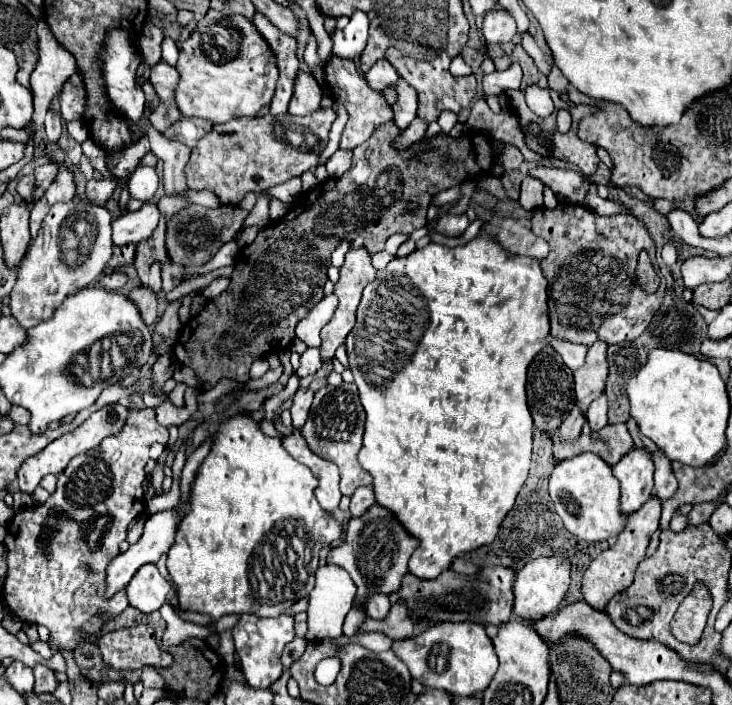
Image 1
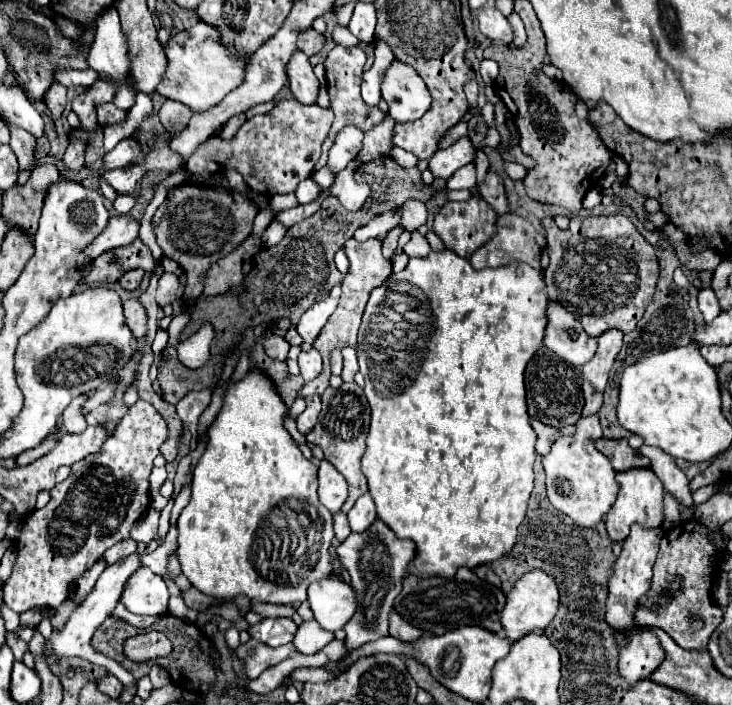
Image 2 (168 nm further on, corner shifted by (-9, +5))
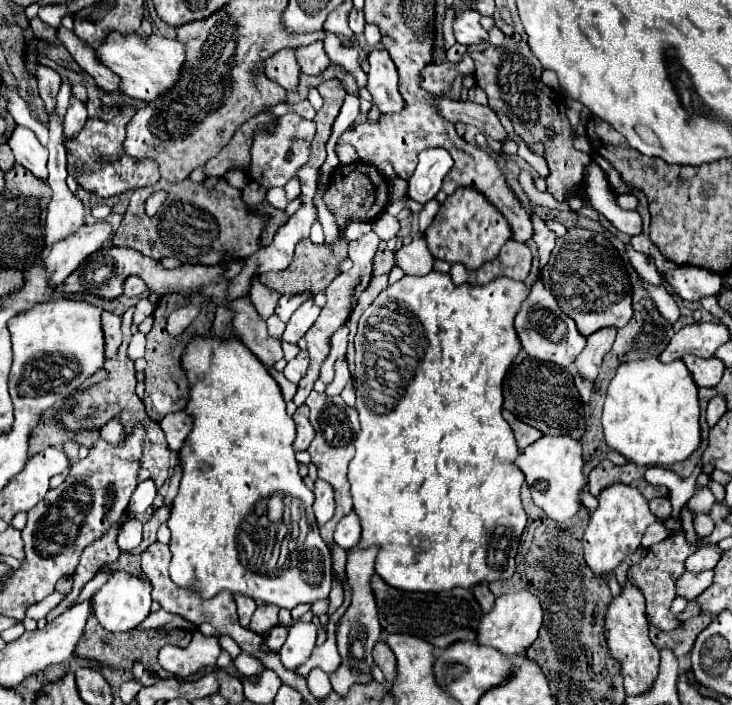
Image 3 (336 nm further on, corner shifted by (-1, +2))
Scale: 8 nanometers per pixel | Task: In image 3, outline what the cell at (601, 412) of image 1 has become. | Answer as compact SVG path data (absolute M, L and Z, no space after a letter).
M544 435L536 443L528 445L520 451L516 465L524 471L526 483L532 487L532 499L534 503L554 521L564 523L574 519L582 505L582 493L588 485L588 477L584 475L584 457L582 457L582 443L578 439L572 439L570 435L562 437L550 437Z

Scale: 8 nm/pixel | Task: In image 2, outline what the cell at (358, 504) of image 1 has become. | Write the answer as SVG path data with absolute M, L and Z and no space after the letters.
M364 494L356 500L354 508L348 512L348 524L352 532L366 530L376 520L376 508L370 494Z

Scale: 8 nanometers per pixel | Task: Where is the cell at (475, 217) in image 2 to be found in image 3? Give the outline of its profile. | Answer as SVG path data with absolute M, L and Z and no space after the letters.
M474 189L454 191L442 203L432 225L424 233L428 249L436 259L448 261L450 265L464 263L470 269L478 269L478 265L484 265L486 261L490 261L490 257L496 257L498 249L510 237L512 233L510 227L506 225L506 219L490 203L486 203L486 197L482 197Z

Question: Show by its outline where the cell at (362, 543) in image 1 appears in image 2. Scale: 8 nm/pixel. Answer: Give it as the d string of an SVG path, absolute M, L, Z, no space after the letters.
M380 520L374 522L366 532L350 534L338 548L336 554L350 574L350 582L356 594L356 612L346 622L344 644L346 650L358 650L366 642L374 642L378 638L390 636L388 634L388 618L394 604L394 598L402 590L402 578L406 574L408 562L414 558L414 542L412 540L398 540L394 532Z

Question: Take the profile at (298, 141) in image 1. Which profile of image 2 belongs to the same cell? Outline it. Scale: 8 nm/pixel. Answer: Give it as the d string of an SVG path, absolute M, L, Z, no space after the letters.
M280 100L272 112L246 120L238 130L236 138L206 140L188 160L188 170L204 178L206 174L218 174L226 168L236 168L250 190L264 196L294 192L298 182L310 178L314 164L322 154L322 142L328 136L334 114L330 108L316 104L304 106L298 100Z

